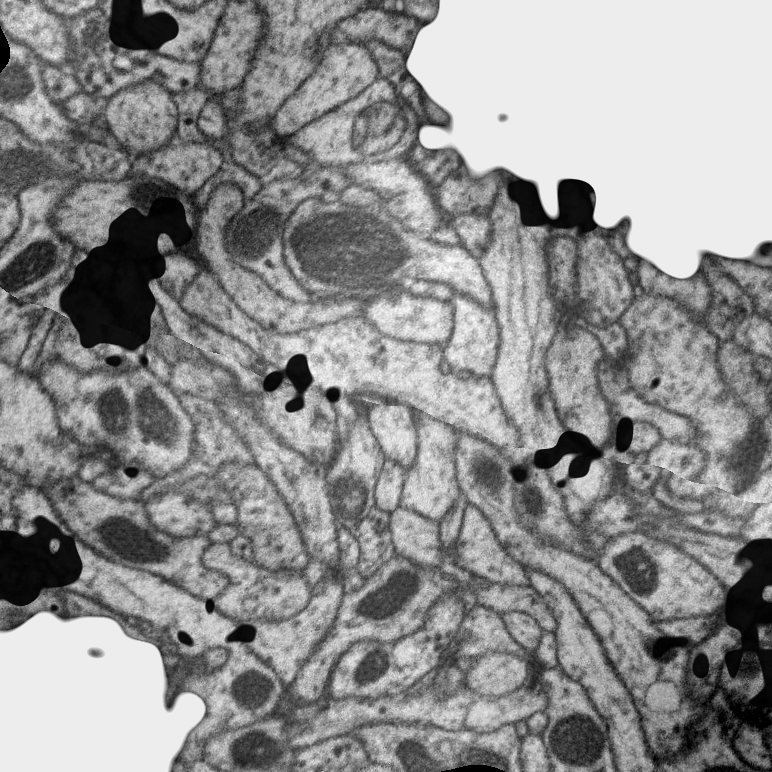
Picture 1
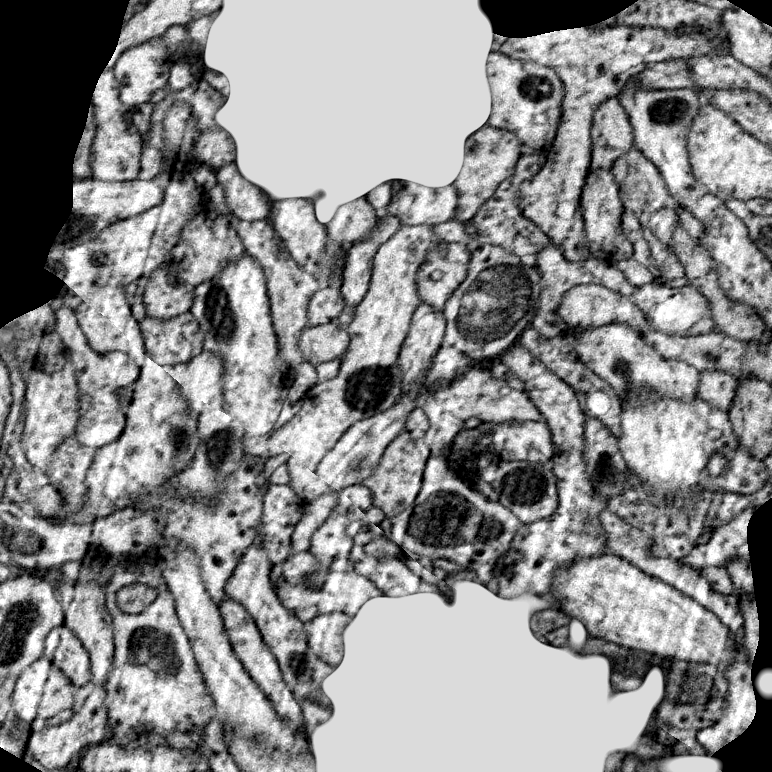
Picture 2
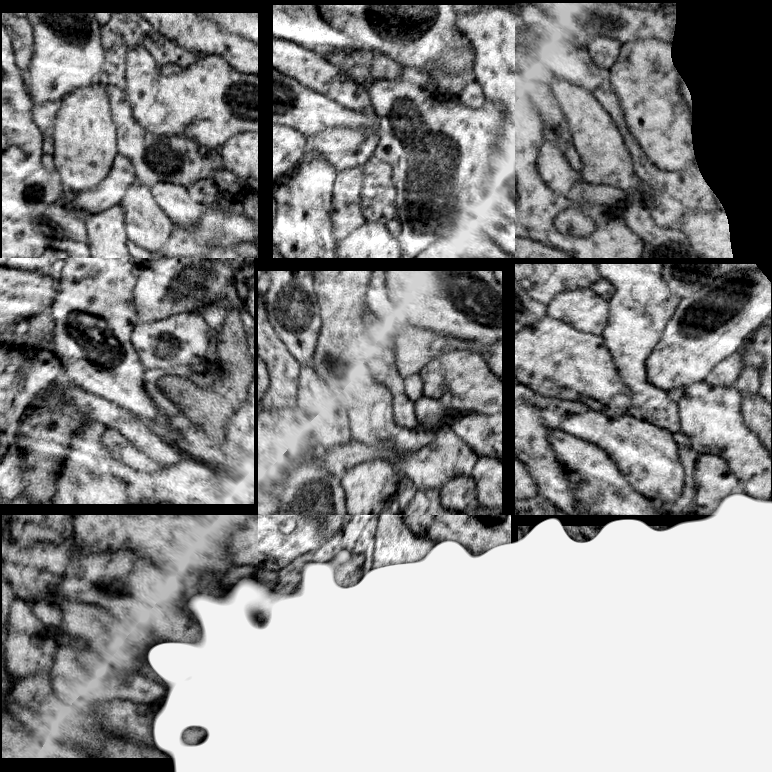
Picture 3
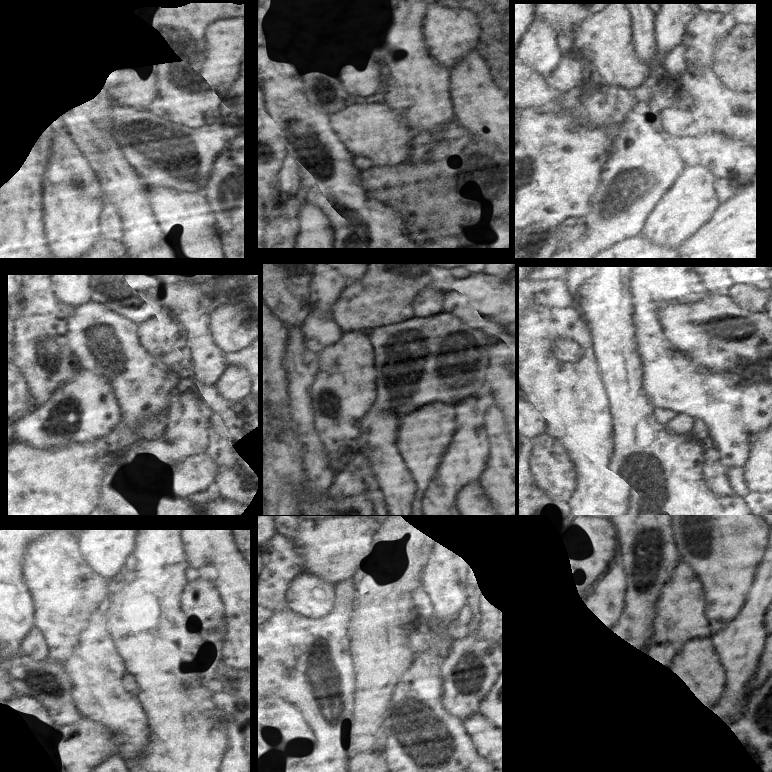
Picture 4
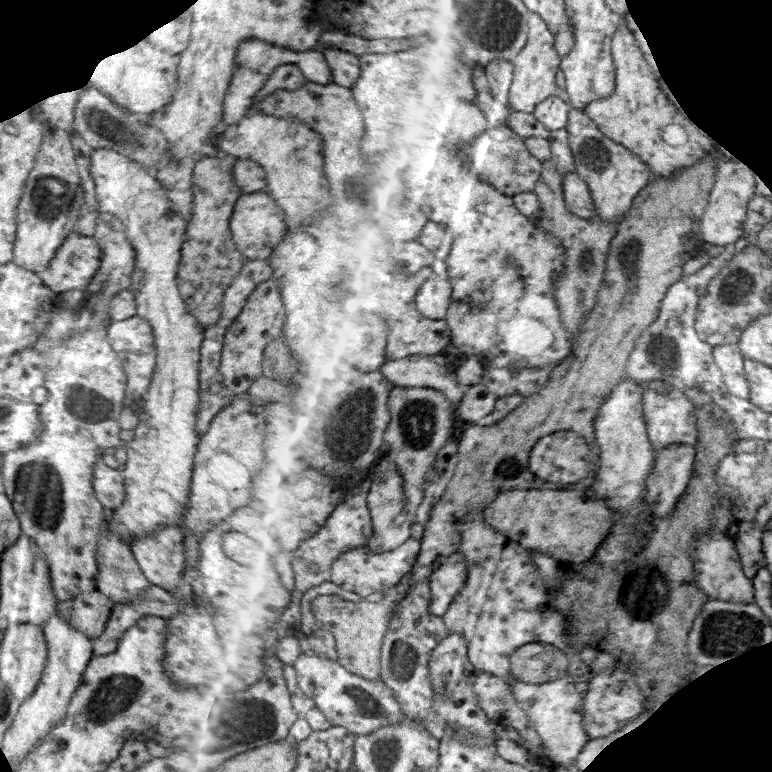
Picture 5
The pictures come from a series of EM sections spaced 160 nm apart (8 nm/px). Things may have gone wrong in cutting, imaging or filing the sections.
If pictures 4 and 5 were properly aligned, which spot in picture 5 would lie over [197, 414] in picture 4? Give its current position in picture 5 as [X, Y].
[512, 767]

